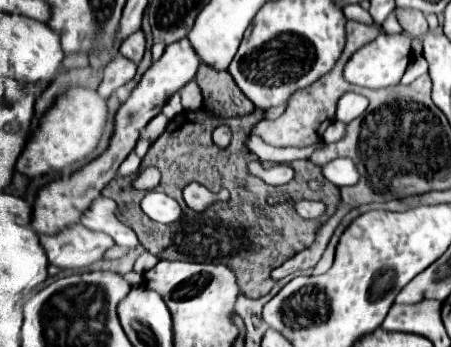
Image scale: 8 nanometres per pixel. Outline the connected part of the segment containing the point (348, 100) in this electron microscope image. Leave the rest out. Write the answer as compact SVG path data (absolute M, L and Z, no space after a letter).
M344 93L340 99L338 99L338 105L336 105L336 121L342 121L342 123L348 123L352 119L356 119L360 113L364 113L366 109L366 99L362 95L356 95L356 93Z

